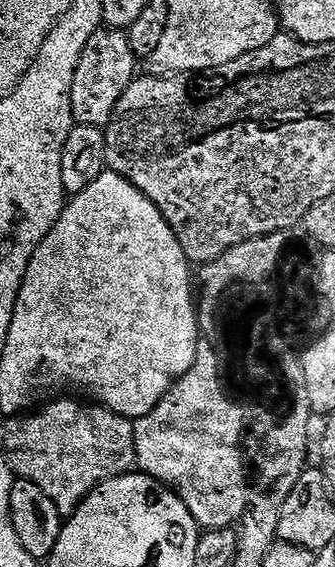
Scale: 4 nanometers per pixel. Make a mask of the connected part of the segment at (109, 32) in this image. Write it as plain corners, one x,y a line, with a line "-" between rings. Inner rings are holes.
101,26
87,42
73,83
73,119
77,124
105,126
117,113
119,98
123,98
139,72
129,35
128,31
119,28

